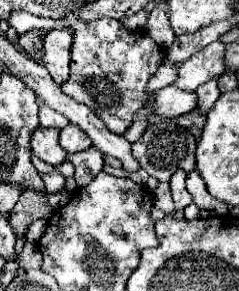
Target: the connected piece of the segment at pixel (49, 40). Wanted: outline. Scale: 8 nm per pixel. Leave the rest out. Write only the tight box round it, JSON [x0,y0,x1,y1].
[42,27,72,83]

